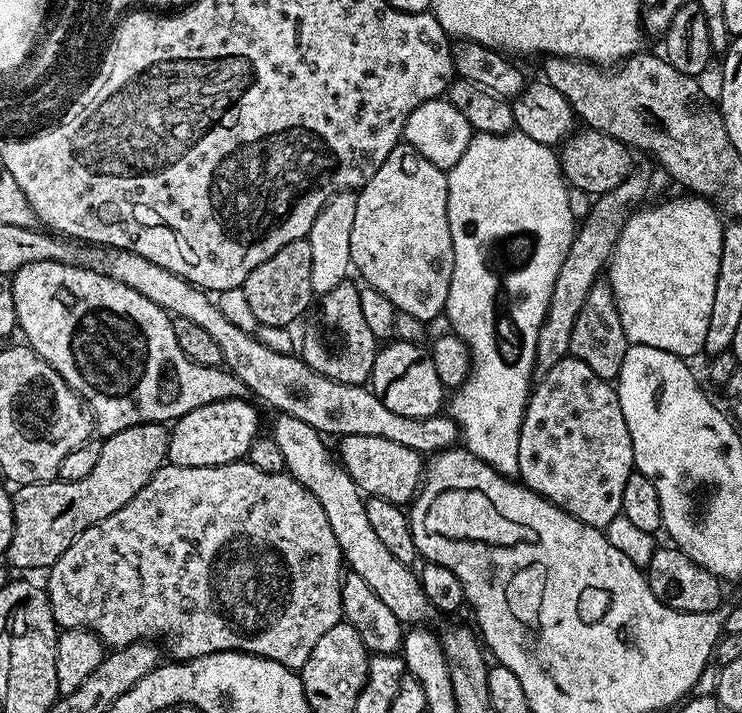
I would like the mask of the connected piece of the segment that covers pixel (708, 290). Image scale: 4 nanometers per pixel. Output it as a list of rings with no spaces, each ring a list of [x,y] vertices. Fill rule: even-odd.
[[[684,194],[681,200],[670,200],[666,204],[658,204],[654,208],[646,208],[642,212],[636,210],[624,221],[624,229],[612,251],[611,261],[606,269],[606,279],[612,285],[612,293],[618,306],[618,314],[622,318],[622,330],[629,344],[654,346],[657,350],[666,350],[675,356],[693,358],[700,356],[706,342],[706,329],[710,327],[710,310],[714,306],[714,282],[718,282],[718,262],[722,258],[722,238],[725,225],[720,224],[721,213],[711,208],[709,201],[690,194]]]

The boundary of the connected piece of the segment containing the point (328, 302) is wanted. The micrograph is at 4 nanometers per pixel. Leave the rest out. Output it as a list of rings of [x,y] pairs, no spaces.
[[[352,282],[334,286],[334,290],[319,297],[307,320],[304,340],[302,336],[298,344],[299,355],[306,363],[315,372],[334,382],[367,385],[372,378],[378,341],[374,334],[370,334],[370,326],[366,326],[366,317],[362,314],[360,288],[352,285]]]

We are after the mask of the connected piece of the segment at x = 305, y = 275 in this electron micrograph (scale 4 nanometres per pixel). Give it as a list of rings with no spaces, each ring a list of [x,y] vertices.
[[[302,239],[290,242],[290,246],[282,246],[274,258],[266,258],[262,266],[254,266],[254,270],[250,270],[243,290],[259,325],[289,327],[313,307],[310,268],[310,246],[307,239]]]

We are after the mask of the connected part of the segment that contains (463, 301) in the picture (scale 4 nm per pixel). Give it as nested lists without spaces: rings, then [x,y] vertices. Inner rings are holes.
[[[515,130],[499,136],[498,134],[475,133],[466,148],[466,154],[458,160],[455,166],[447,169],[448,174],[448,221],[450,222],[450,238],[454,246],[454,274],[450,278],[450,294],[446,298],[443,315],[448,316],[452,323],[451,331],[466,342],[472,355],[472,372],[461,388],[455,389],[450,400],[450,415],[460,428],[463,447],[473,452],[482,462],[486,462],[494,470],[509,478],[519,477],[518,470],[518,438],[522,430],[522,418],[528,405],[534,387],[536,372],[536,351],[538,350],[538,334],[542,330],[542,322],[546,318],[546,310],[550,306],[550,298],[554,294],[554,282],[558,282],[558,272],[566,262],[572,239],[576,236],[578,216],[572,213],[572,200],[568,197],[569,185],[561,172],[557,153],[549,145],[534,142],[534,138],[526,138],[526,134]]]

